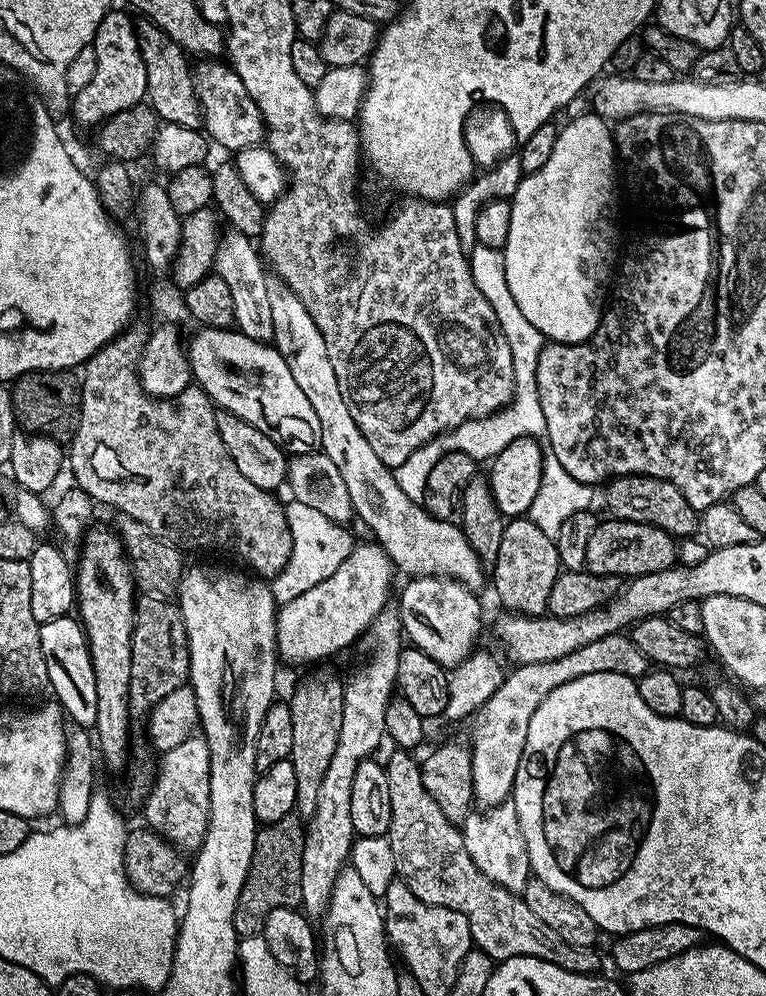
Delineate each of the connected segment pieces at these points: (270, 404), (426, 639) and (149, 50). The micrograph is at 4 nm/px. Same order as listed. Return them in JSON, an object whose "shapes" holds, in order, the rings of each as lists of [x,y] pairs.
{"shapes":[[[[199,329],[200,333],[186,344],[188,361],[192,364],[192,379],[212,399],[217,409],[242,418],[242,422],[250,422],[266,438],[270,438],[289,453],[314,452],[322,442],[322,425],[318,423],[318,414],[314,414],[314,406],[306,399],[306,394],[294,382],[294,374],[290,374],[290,366],[286,366],[286,358],[271,343],[255,341],[241,334],[222,334],[221,329]]],[[[418,576],[409,579],[407,583],[400,592],[400,604],[398,603],[405,637],[410,641],[411,647],[422,650],[446,670],[456,668],[477,647],[476,639],[480,636],[480,600],[476,596],[479,595],[473,589],[446,576]]],[[[141,19],[136,24],[136,33],[138,46],[142,50],[142,62],[146,62],[147,103],[163,123],[199,129],[204,119],[200,113],[198,94],[194,90],[193,65],[188,64],[189,53],[180,48],[178,42],[174,42],[174,38],[166,34],[166,30],[162,30],[150,20]]]]}

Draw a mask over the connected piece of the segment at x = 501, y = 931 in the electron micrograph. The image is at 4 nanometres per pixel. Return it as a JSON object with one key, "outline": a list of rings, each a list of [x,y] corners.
{"outline":[[[404,750],[393,753],[386,760],[392,810],[387,837],[394,850],[396,871],[404,885],[422,902],[462,914],[466,922],[470,922],[473,945],[494,962],[525,956],[578,974],[591,976],[599,973],[600,956],[595,947],[570,946],[570,942],[562,942],[562,938],[558,938],[558,934],[554,934],[554,930],[545,926],[531,912],[530,906],[526,906],[523,895],[490,882],[490,878],[474,866],[466,850],[463,831],[450,822],[450,818],[442,814],[438,802],[426,794],[420,764],[412,757],[415,755]]]}

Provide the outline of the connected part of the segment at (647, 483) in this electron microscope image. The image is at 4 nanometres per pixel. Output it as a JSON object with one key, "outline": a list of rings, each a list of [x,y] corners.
{"outline":[[[613,476],[607,481],[604,492],[604,504],[608,507],[607,515],[614,520],[626,522],[642,522],[650,526],[658,526],[658,530],[666,530],[673,538],[695,537],[700,526],[700,513],[686,502],[682,490],[662,478],[650,478],[649,476]]]}

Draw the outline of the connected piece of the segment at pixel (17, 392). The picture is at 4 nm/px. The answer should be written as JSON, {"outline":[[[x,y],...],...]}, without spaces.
{"outline":[[[71,371],[28,372],[11,385],[12,405],[17,425],[25,433],[49,436],[52,440],[71,441],[80,425],[80,386]]]}

